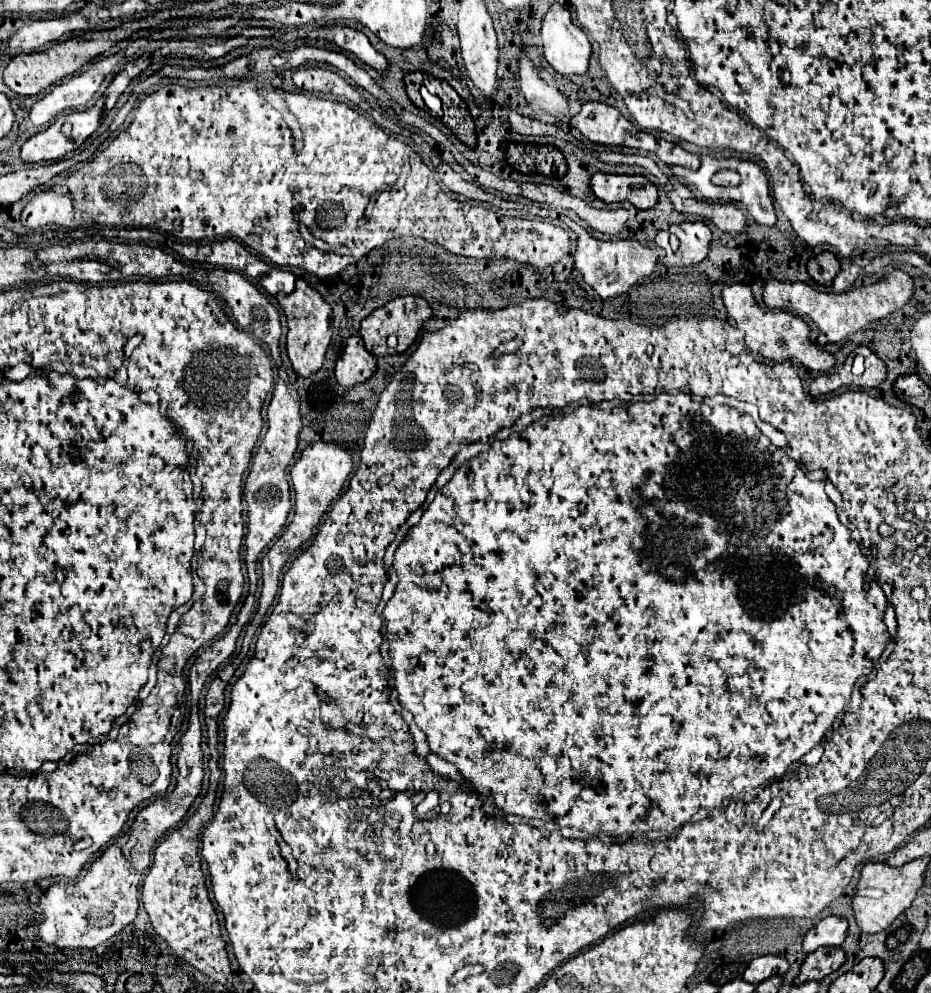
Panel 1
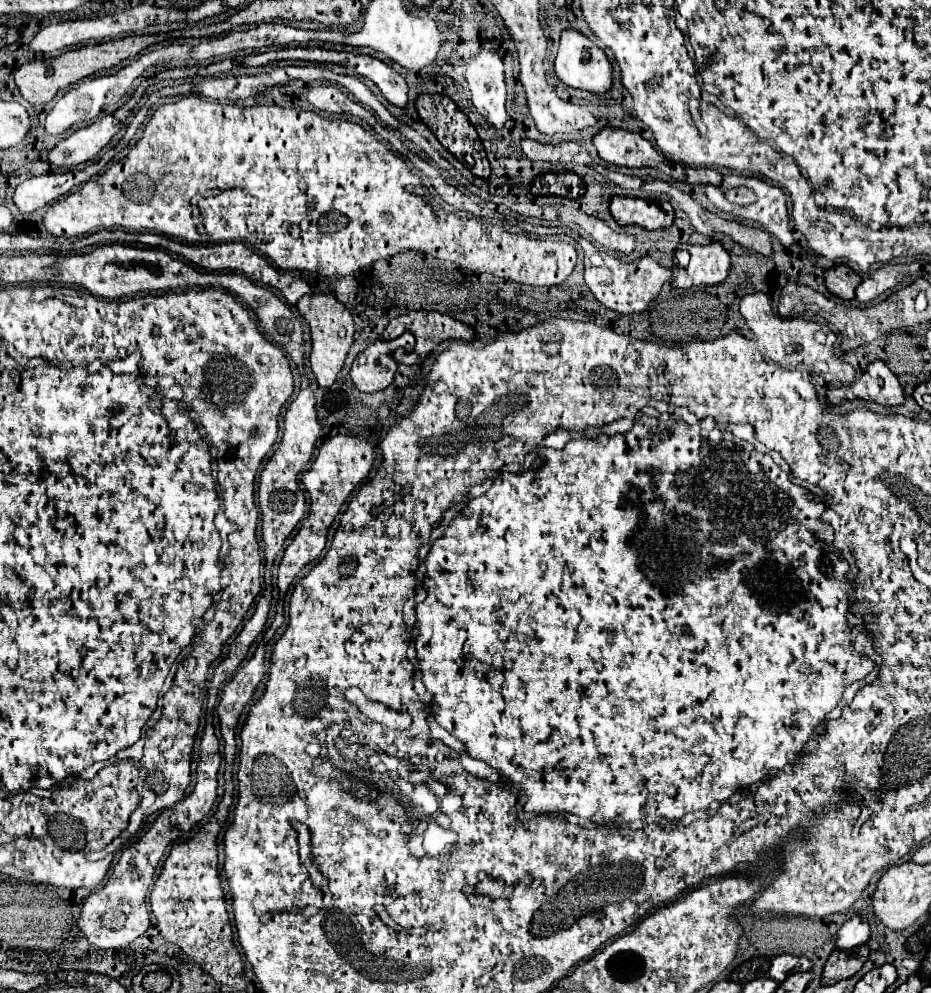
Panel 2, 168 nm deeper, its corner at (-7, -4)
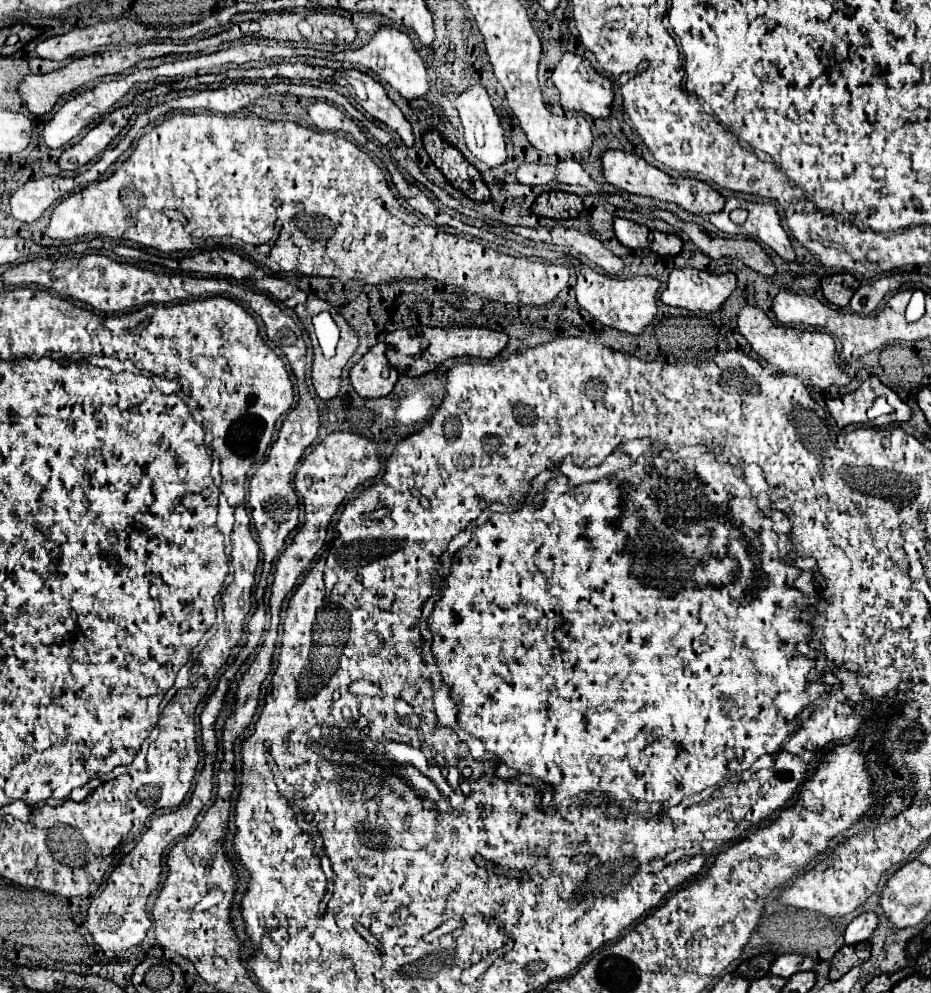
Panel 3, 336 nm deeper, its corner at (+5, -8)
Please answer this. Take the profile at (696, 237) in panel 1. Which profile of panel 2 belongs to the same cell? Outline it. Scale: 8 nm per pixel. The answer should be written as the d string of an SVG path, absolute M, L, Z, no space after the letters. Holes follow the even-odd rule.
M713 242L709 246L687 244L683 248L691 254L691 260L685 268L675 266L675 276L671 282L675 288L689 290L699 286L719 286L725 282L731 270L731 258L719 242Z

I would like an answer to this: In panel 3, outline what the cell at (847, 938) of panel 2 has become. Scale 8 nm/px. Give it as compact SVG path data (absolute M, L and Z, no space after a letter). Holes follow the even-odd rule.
M873 912L867 914L859 914L847 928L845 928L845 944L857 944L857 942L865 942L869 940L871 932L877 926L877 916Z

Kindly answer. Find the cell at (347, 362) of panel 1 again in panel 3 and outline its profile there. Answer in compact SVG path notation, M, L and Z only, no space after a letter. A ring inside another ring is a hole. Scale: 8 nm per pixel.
M375 344L365 356L361 356L361 360L349 370L349 382L355 388L355 392L363 398L379 398L379 396L387 396L395 382L397 382L397 370L389 366L387 358L385 358L385 346ZM383 370L387 370L389 374L383 376Z

